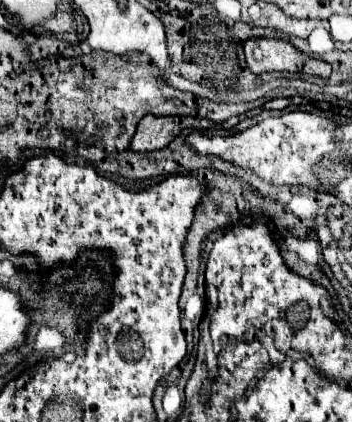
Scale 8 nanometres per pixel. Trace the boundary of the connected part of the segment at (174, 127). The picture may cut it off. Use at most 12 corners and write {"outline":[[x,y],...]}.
{"outline":[[145,115],[130,149],[147,153],[167,147],[185,117]]}

